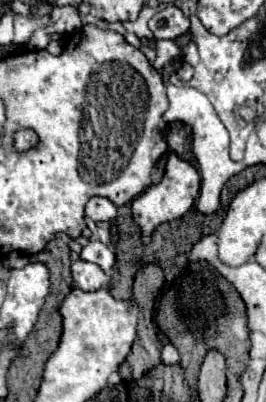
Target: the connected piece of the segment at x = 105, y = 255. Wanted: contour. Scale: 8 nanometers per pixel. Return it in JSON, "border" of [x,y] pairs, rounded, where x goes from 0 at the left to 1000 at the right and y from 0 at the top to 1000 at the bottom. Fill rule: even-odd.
{"border":[[[338,597],[338,602],[308,617],[301,642],[323,647],[323,652],[368,657],[391,677],[406,677],[406,672],[429,662],[429,627],[421,627],[406,612],[391,612],[383,602],[346,602],[346,597]]]}

